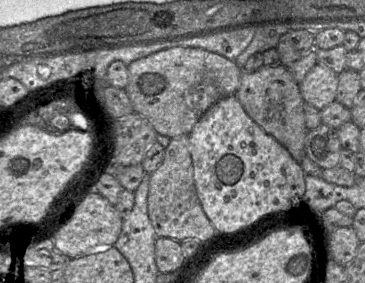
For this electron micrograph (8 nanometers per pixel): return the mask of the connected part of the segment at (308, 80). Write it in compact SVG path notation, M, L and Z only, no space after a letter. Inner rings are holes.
M317 63L300 83L306 103L324 109L337 98L338 74L324 64Z

